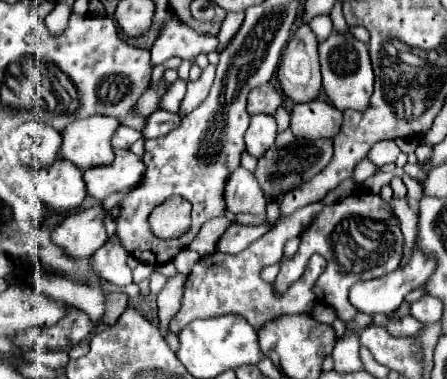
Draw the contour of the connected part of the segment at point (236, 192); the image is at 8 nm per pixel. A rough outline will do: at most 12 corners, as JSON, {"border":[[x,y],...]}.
{"border":[[230,172],[224,204],[234,214],[266,210],[252,172]]}

